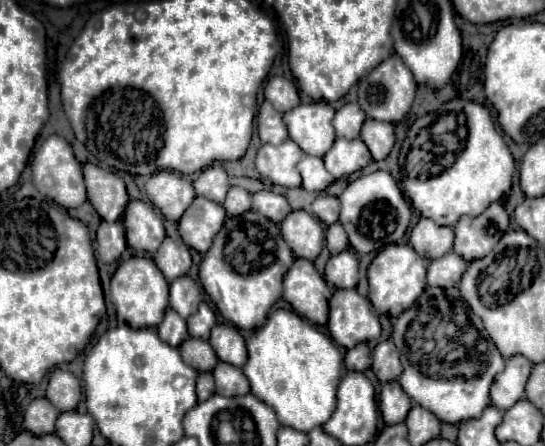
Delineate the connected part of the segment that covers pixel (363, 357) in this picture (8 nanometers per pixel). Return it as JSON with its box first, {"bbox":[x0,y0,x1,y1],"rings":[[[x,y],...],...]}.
{"bbox":[344,344,370,372],"rings":[[[358,344],[352,350],[348,350],[344,364],[348,370],[358,370],[364,372],[370,366],[370,348],[368,344]]]}

